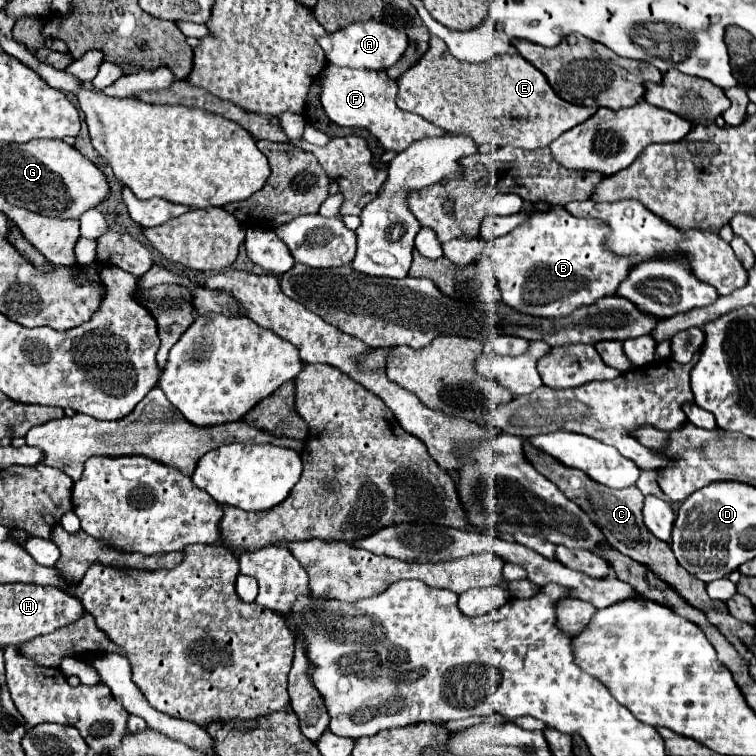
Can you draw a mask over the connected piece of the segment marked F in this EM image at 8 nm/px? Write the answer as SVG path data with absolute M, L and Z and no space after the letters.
M326 65L324 71L320 73L320 85L322 85L320 103L324 105L324 111L330 117L330 121L340 127L368 129L382 143L382 147L386 151L392 149L392 151L400 153L418 139L444 135L442 129L428 123L420 115L398 109L398 105L396 105L398 85L396 85L396 81L392 81L386 75L386 71L366 71L366 69L348 69L348 67Z

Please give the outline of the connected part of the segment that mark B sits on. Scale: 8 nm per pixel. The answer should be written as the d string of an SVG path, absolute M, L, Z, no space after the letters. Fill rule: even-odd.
M552 205L546 211L532 211L530 217L510 233L488 241L484 255L490 259L494 277L502 291L502 301L516 311L536 317L564 317L582 305L592 305L600 297L614 295L618 285L630 271L628 257L614 255L604 249L608 227L594 219L578 219L564 207Z

